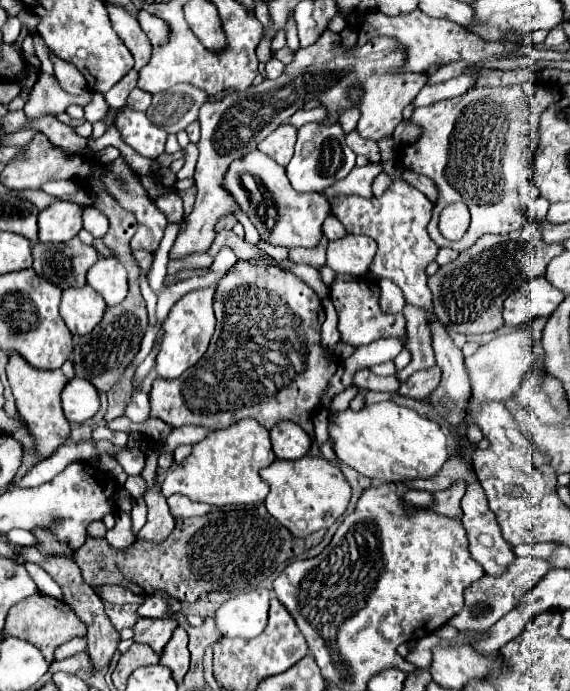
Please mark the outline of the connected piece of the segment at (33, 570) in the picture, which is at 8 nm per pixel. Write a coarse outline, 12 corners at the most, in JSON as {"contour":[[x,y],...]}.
{"contour":[[25,562],[39,590],[63,598],[57,582],[37,564]]}

